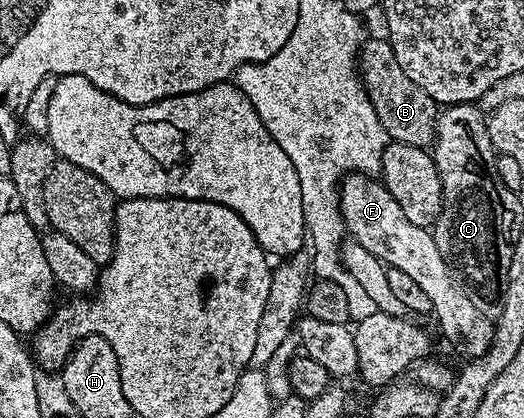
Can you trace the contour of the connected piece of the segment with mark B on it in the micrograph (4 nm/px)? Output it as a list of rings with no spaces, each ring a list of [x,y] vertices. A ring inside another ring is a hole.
[[[370,37],[368,41],[369,43],[359,50],[359,78],[365,87],[365,95],[375,108],[375,116],[379,116],[379,124],[383,124],[383,128],[394,142],[428,147],[435,133],[433,99],[400,68],[390,41],[375,37]]]

